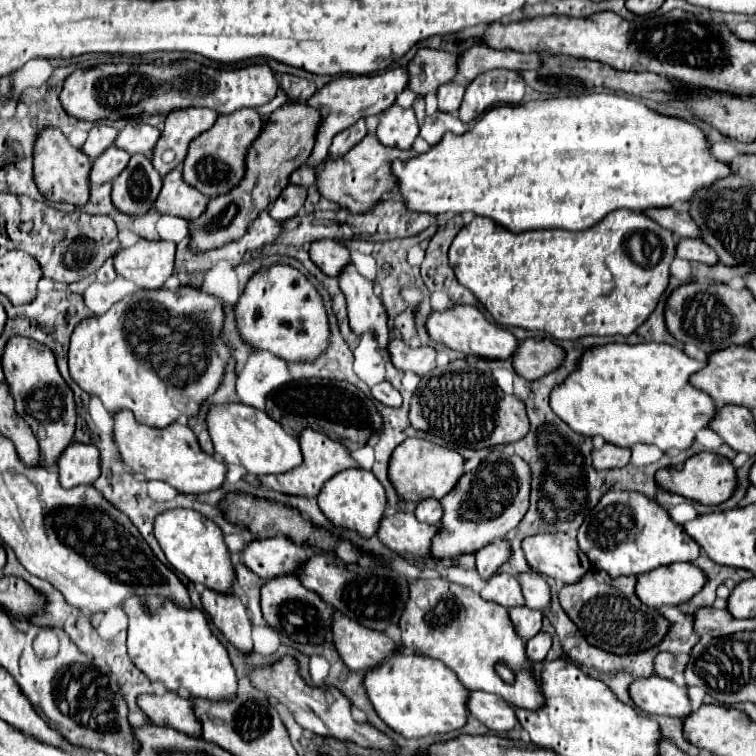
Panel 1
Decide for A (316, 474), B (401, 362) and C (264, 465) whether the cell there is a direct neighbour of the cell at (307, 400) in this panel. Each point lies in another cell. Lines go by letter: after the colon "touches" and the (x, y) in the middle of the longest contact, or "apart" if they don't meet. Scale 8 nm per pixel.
A: touches (327, 436)
B: apart
C: touches (280, 424)

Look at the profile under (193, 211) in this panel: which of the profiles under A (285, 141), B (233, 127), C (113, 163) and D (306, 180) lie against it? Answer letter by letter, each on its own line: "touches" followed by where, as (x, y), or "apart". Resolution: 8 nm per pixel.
A: touches (201, 214)
B: touches (191, 185)
C: apart
D: apart

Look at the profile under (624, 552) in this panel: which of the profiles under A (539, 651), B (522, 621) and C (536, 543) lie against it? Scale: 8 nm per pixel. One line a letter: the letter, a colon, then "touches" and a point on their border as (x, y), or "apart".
A: apart
B: apart
C: touches (583, 552)

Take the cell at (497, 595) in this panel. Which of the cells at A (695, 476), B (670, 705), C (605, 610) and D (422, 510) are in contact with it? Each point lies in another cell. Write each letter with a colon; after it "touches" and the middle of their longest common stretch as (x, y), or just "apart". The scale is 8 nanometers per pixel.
A: apart
B: apart
C: apart
D: apart

